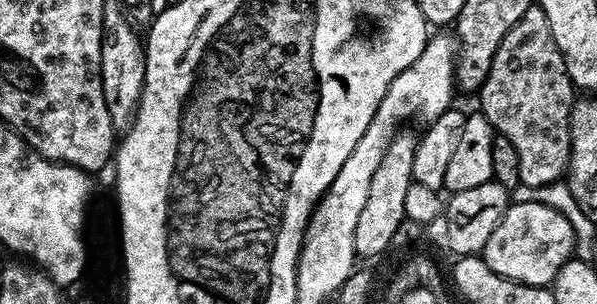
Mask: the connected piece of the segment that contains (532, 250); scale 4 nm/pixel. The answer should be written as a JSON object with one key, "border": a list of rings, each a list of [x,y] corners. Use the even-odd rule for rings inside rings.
{"border":[[[513,201],[503,213],[503,221],[495,225],[495,233],[487,237],[483,258],[499,277],[532,287],[549,287],[565,262],[574,258],[575,249],[576,235],[563,213],[545,204]]]}

